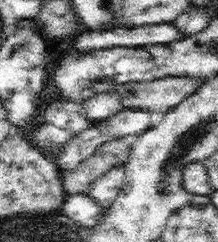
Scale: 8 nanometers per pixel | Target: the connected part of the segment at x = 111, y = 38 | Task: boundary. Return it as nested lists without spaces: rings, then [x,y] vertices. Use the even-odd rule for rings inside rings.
[[[176,22],[152,24],[138,28],[116,27],[81,34],[74,47],[80,50],[100,50],[108,47],[145,47],[169,45],[190,38]]]

